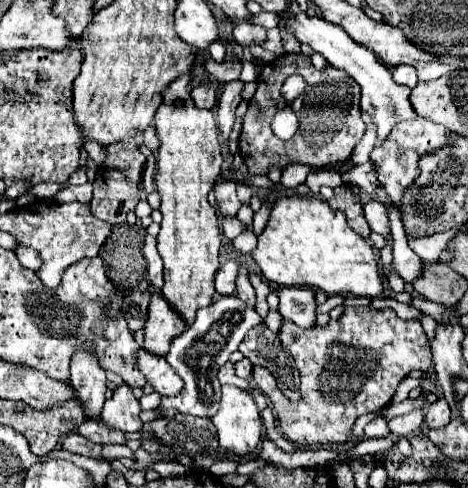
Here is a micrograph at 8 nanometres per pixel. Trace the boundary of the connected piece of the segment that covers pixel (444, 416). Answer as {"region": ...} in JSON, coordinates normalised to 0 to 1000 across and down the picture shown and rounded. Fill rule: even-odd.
{"region":[[[934,818],[929,826],[921,826],[912,834],[912,850],[908,850],[908,867],[917,879],[942,879],[959,867],[964,859],[964,838],[951,826],[951,818]]]}

